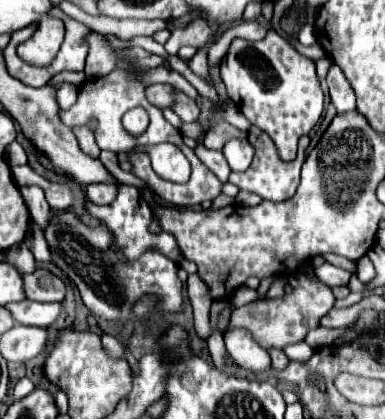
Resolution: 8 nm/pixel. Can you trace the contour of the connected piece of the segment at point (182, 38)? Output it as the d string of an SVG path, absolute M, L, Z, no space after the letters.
M203 19L191 21L187 27L183 29L173 29L169 41L165 43L165 51L171 55L177 55L177 51L183 45L191 45L191 47L203 47L207 43L207 39L211 37L211 29L207 27L207 23Z

